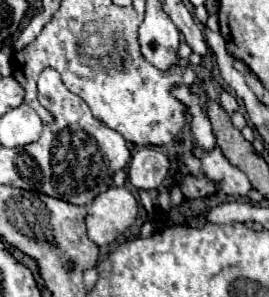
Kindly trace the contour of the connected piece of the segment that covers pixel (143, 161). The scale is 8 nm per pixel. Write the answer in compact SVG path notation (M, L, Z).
M142 149L134 153L130 167L128 167L128 179L136 189L158 189L164 179L170 173L170 161L164 153L154 149Z

